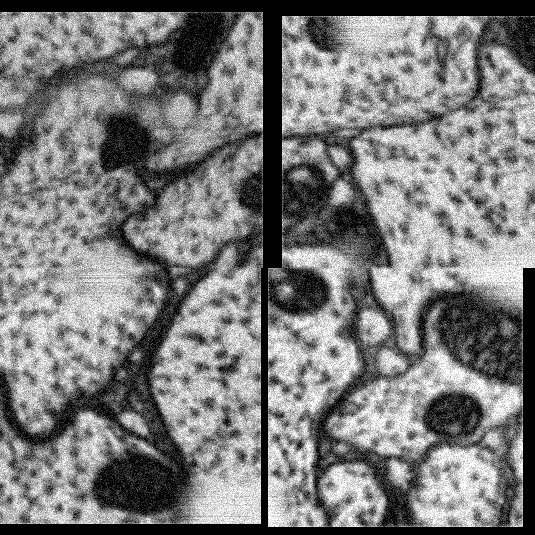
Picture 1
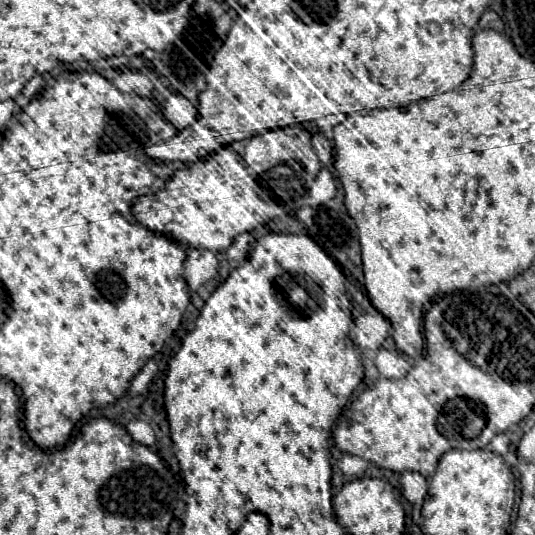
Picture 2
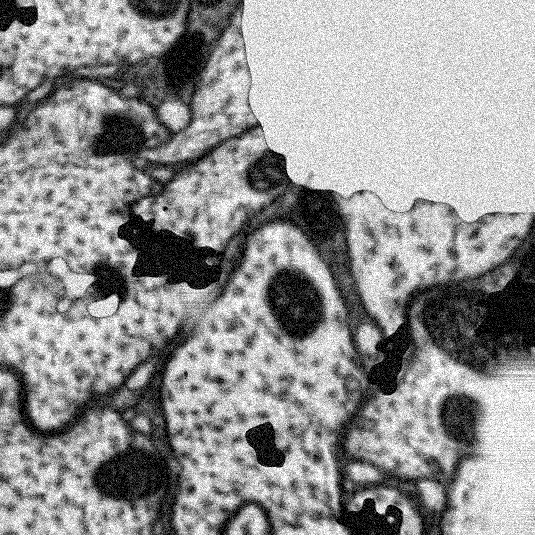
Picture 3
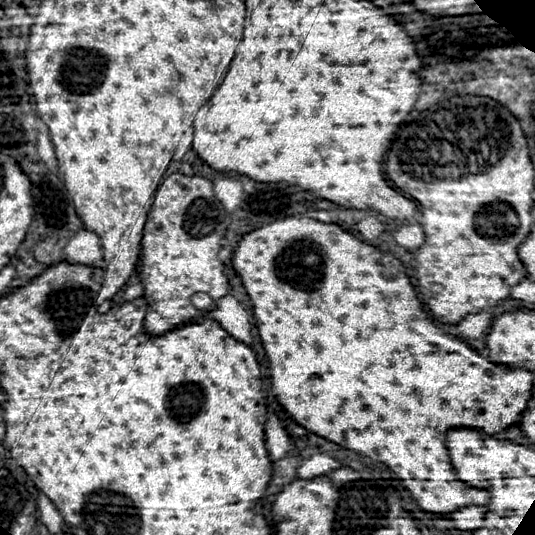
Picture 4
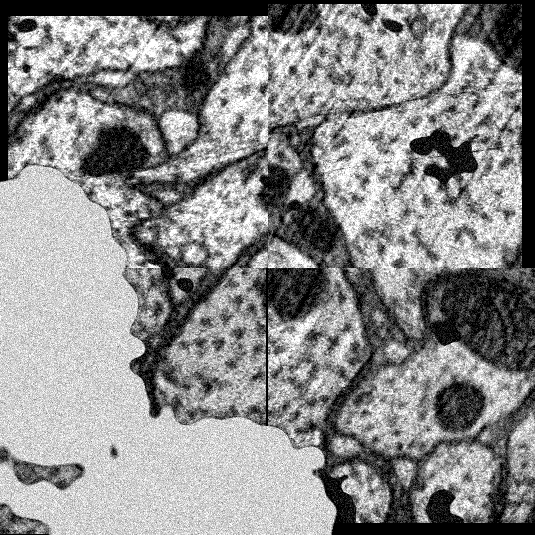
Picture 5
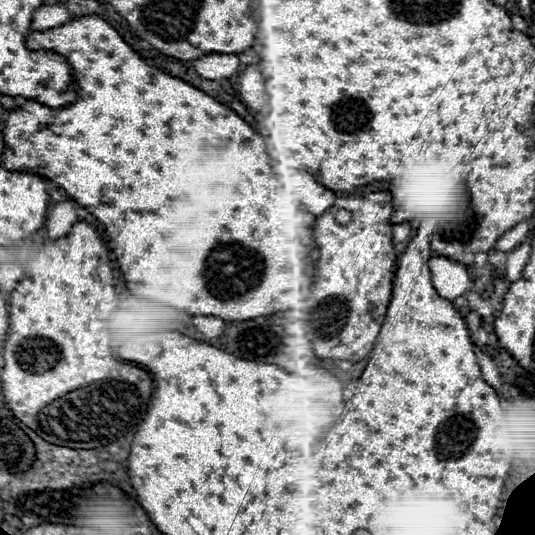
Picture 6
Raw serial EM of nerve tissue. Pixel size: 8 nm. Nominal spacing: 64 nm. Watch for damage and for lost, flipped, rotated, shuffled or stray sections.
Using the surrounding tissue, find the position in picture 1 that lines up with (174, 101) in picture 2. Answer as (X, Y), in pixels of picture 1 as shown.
(173, 98)

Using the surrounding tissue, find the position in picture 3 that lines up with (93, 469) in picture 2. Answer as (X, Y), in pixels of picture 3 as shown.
(95, 452)

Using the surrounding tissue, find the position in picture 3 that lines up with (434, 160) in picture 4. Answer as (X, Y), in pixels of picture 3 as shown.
(446, 328)

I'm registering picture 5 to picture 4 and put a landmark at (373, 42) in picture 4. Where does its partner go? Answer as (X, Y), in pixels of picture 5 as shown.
(504, 211)

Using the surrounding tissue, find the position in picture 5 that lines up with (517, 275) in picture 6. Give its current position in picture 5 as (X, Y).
(129, 70)

